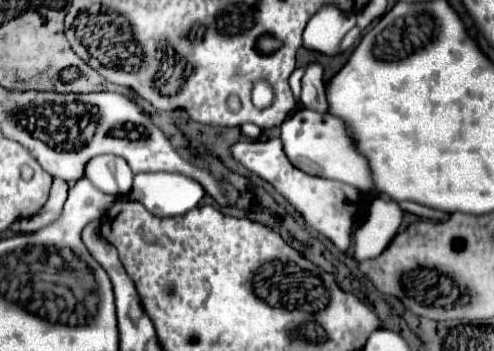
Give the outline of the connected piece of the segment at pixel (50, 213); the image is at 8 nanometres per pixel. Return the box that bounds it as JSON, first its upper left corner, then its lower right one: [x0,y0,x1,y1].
[22,178,66,232]

